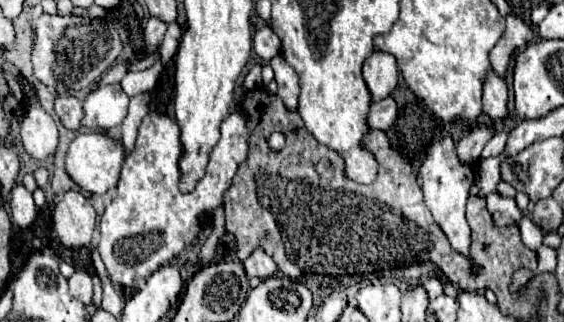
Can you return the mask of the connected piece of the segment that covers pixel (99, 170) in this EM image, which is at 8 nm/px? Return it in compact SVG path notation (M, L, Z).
M97 132L79 134L69 146L67 160L65 160L65 172L83 192L105 194L117 186L119 170L121 170L123 162L125 162L125 152L123 152L123 146L119 140L115 140L107 134L97 134Z

